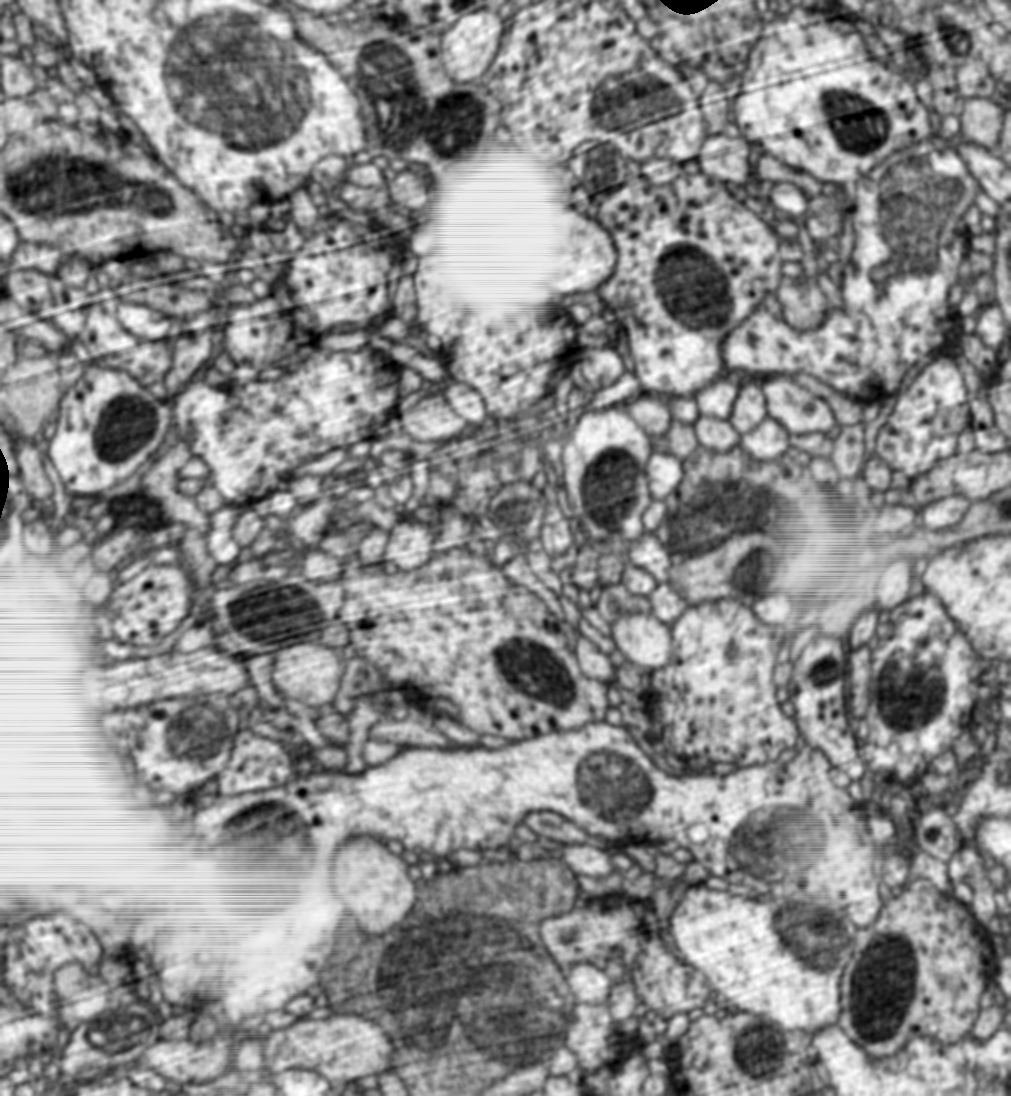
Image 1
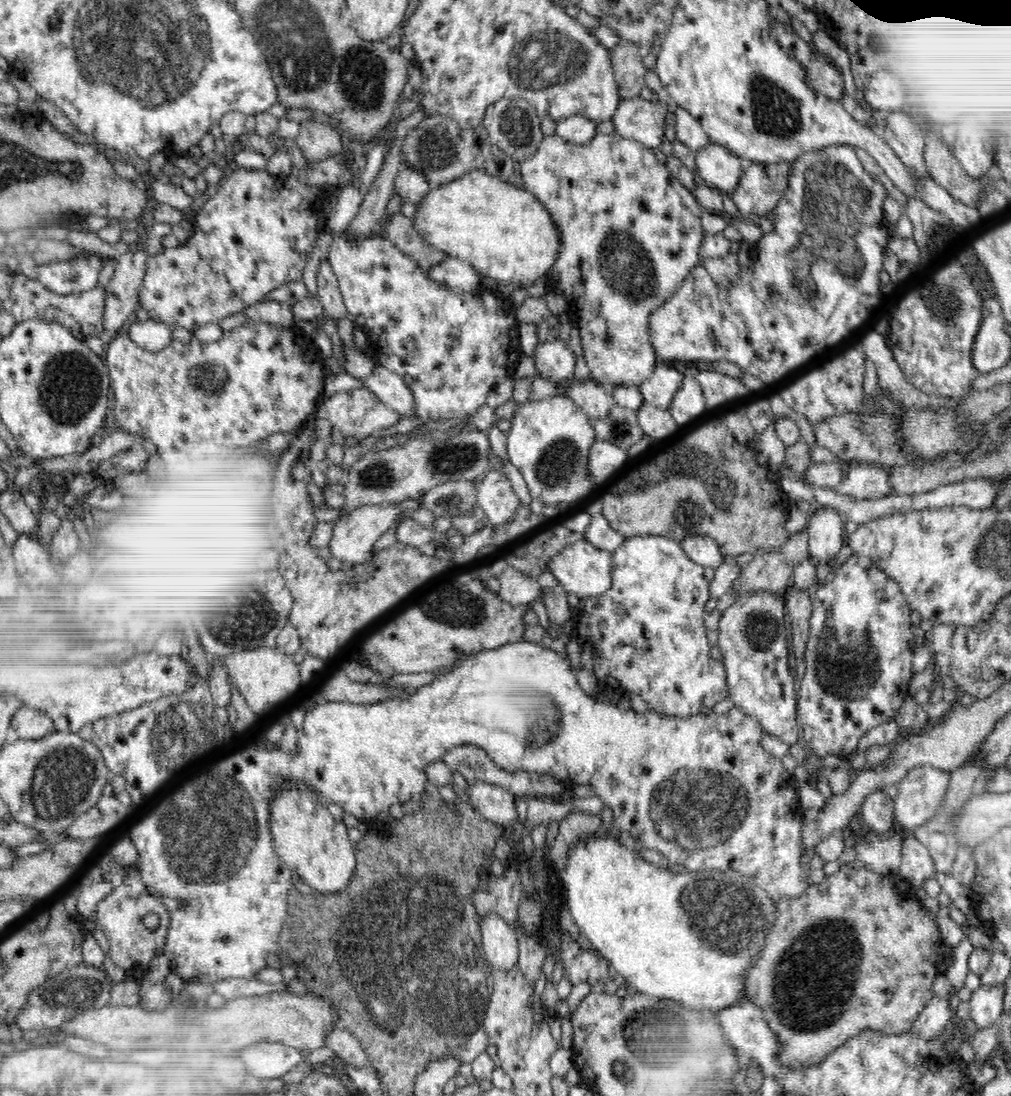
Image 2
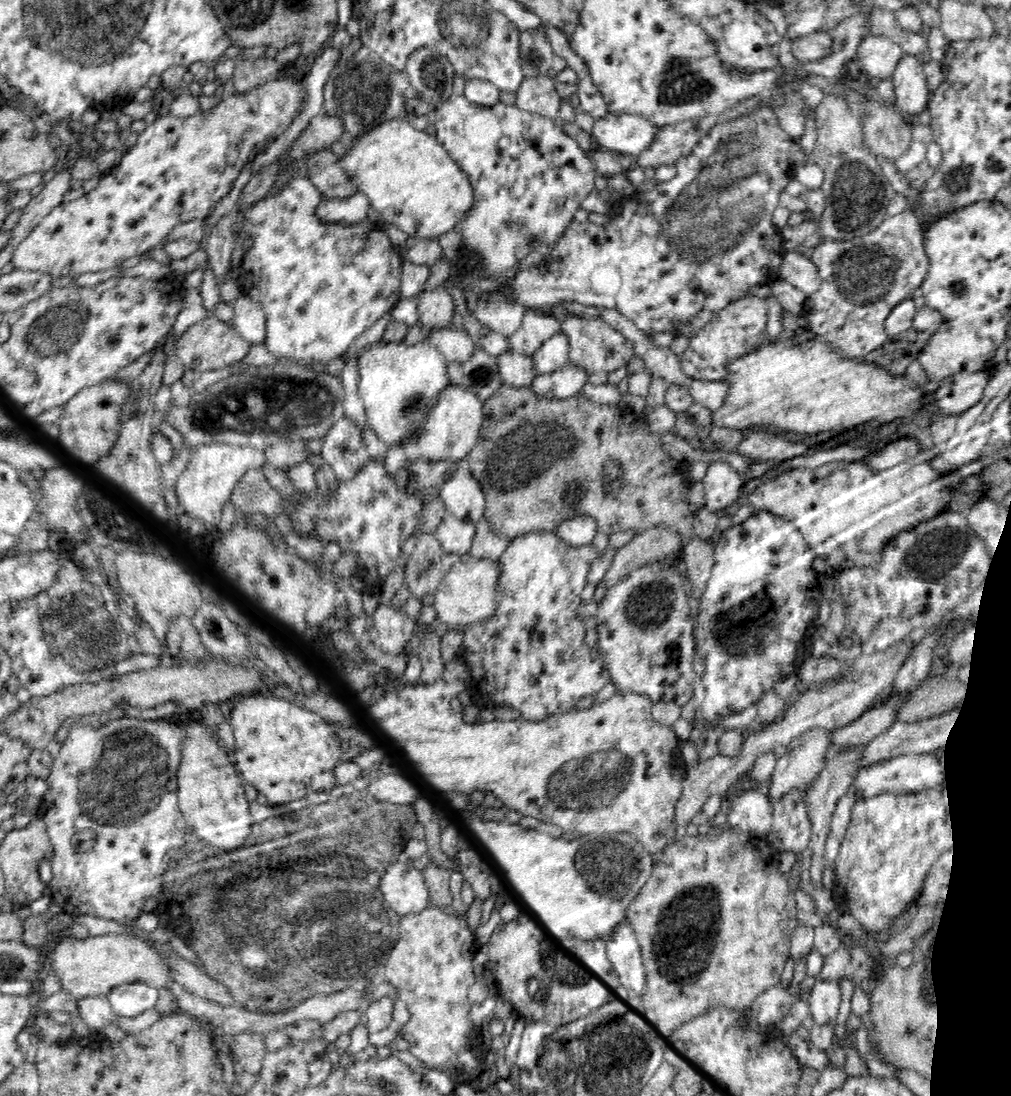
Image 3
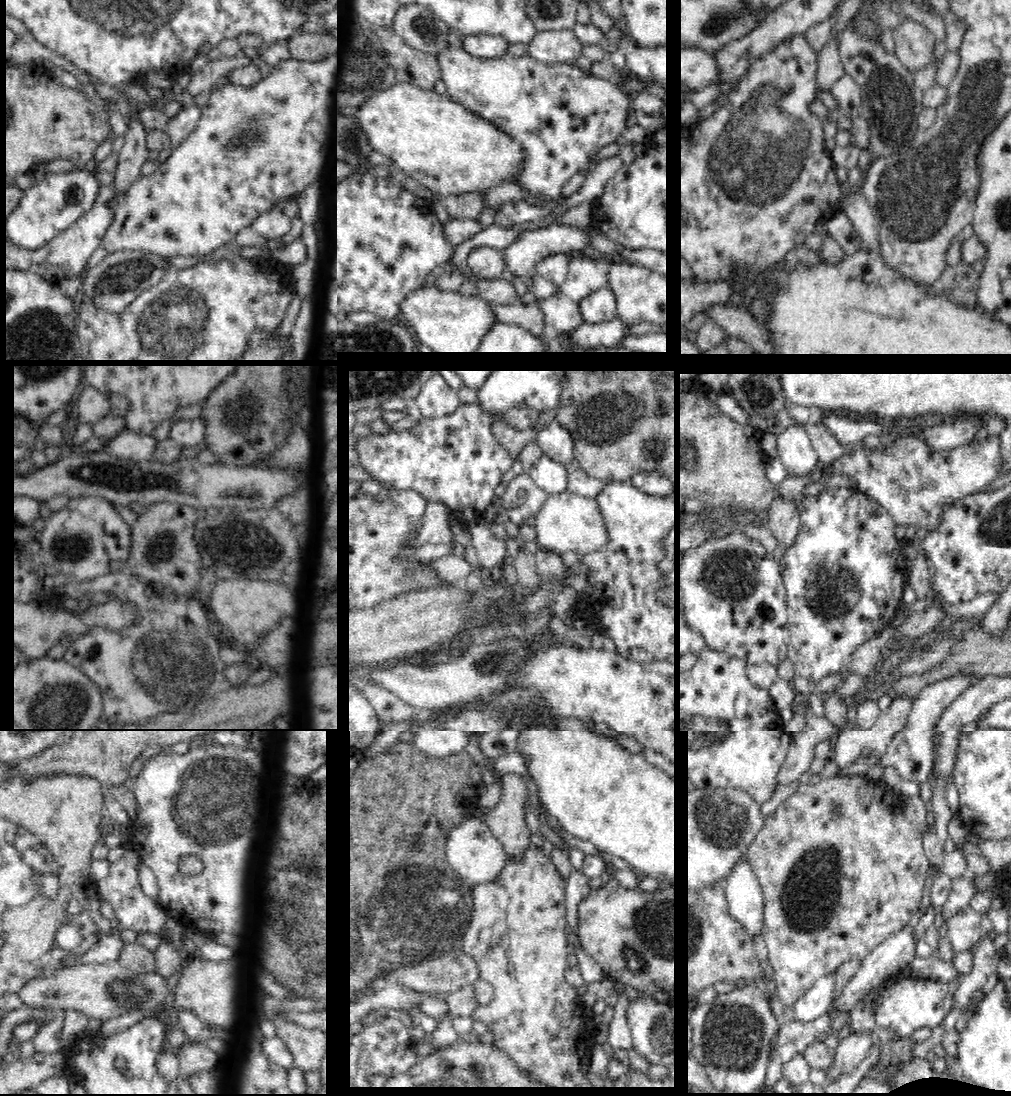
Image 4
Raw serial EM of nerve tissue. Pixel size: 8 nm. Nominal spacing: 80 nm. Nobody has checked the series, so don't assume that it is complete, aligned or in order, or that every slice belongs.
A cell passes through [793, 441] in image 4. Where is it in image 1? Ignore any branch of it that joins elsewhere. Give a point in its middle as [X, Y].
[892, 593]

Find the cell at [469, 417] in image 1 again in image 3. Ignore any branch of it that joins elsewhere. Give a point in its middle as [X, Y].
[248, 318]

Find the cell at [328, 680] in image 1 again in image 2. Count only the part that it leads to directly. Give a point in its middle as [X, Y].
[269, 680]

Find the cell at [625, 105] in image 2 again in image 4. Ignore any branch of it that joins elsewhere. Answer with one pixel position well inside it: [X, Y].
[553, 47]

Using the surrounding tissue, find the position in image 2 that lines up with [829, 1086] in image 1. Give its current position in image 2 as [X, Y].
[749, 1076]

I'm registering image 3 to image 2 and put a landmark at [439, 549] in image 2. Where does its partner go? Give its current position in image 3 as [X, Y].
[287, 526]

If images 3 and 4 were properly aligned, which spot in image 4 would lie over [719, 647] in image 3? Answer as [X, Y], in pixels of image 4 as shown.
[809, 613]

